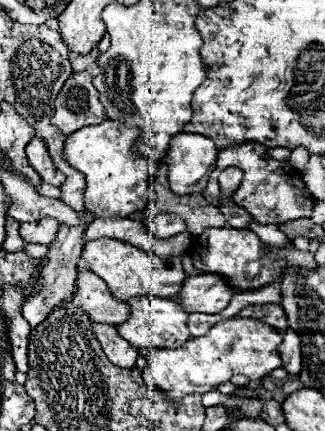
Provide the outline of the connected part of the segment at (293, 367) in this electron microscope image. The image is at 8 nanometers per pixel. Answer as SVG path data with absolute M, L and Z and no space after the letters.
M294 330L284 332L284 340L280 344L280 360L282 368L290 374L296 376L302 368L302 356L300 356L300 336Z

